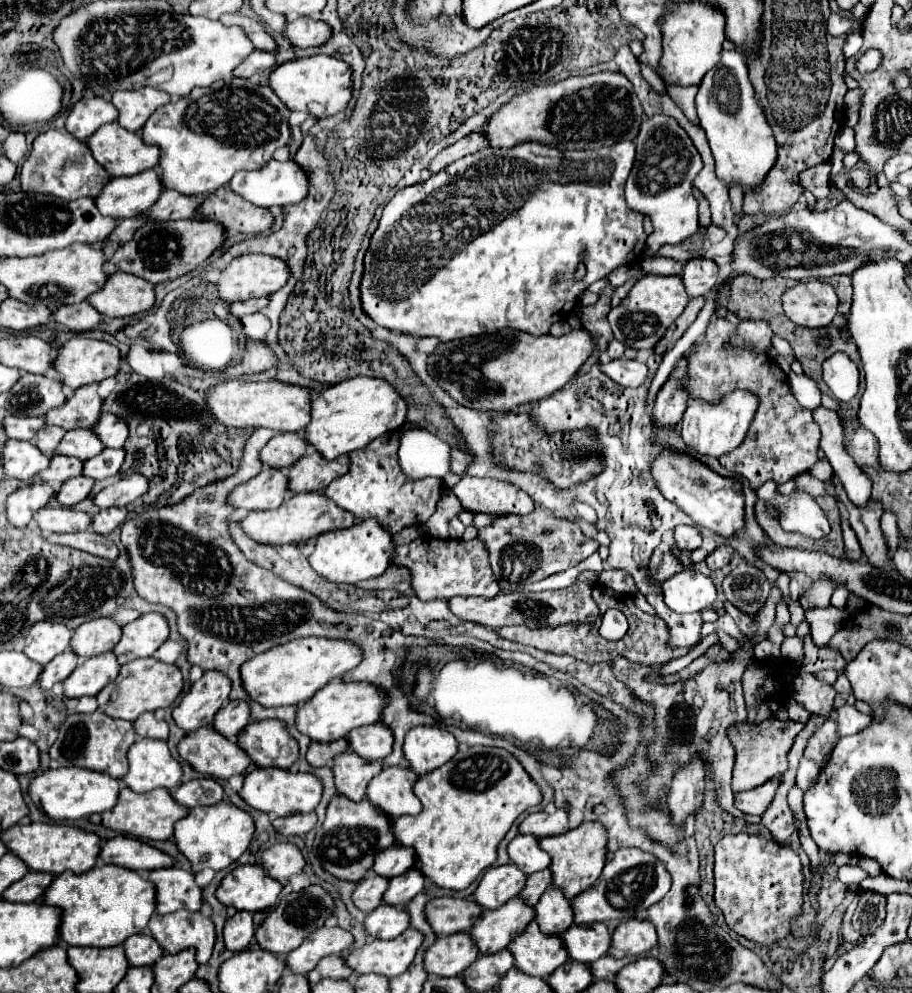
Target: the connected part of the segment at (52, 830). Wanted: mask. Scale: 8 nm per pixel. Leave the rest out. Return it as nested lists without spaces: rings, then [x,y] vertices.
[[[16,823],[2,833],[2,841],[6,843],[8,851],[16,853],[28,865],[30,871],[46,871],[52,875],[60,875],[68,869],[78,875],[90,871],[96,865],[102,849],[102,841],[96,833],[88,833],[64,823]]]

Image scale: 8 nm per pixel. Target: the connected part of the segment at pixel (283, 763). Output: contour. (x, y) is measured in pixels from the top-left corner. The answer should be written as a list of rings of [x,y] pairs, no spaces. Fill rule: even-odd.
[[[278,719],[248,723],[238,733],[238,745],[258,767],[288,769],[298,761],[298,741],[290,735],[286,723]]]

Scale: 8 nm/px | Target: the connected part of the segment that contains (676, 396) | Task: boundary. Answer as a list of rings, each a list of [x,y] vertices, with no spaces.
[[[686,355],[676,363],[672,375],[658,391],[656,407],[652,411],[656,425],[678,425],[678,421],[682,419],[688,401],[686,391],[678,387],[678,379],[682,379],[682,375],[686,375]]]

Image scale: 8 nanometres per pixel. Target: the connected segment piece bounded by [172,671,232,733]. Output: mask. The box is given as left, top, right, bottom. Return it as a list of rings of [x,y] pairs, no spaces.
[[[206,671],[172,711],[174,721],[186,733],[212,725],[216,711],[228,701],[230,689],[232,683],[226,679],[226,675],[222,675],[222,671]]]

